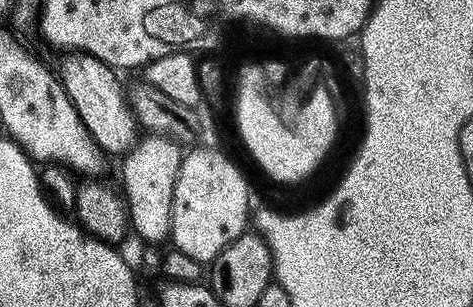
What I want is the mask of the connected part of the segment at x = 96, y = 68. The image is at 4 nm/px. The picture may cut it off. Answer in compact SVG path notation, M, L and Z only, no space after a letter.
M71 50L64 56L67 57L57 67L57 75L69 102L73 102L81 122L85 122L85 130L93 134L97 146L101 146L104 153L111 155L112 152L119 158L130 152L137 143L141 128L135 118L135 109L129 103L128 93L125 88L123 92L118 78L115 77L118 76L116 69L110 68L87 52Z

